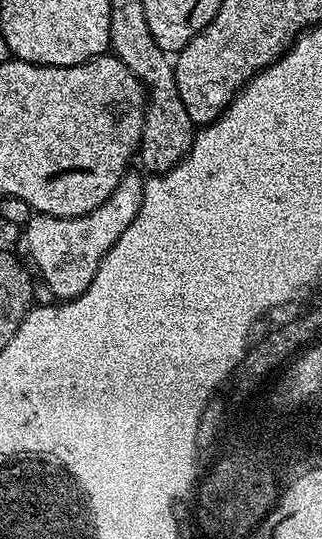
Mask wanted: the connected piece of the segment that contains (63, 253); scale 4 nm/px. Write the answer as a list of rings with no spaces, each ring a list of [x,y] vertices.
[[[127,172],[120,180],[116,192],[92,212],[79,218],[53,218],[47,214],[34,214],[24,227],[26,250],[32,261],[38,265],[44,281],[50,285],[55,299],[69,300],[80,296],[92,284],[96,268],[100,268],[102,258],[120,240],[124,228],[132,224],[142,203],[143,179],[134,172]]]

